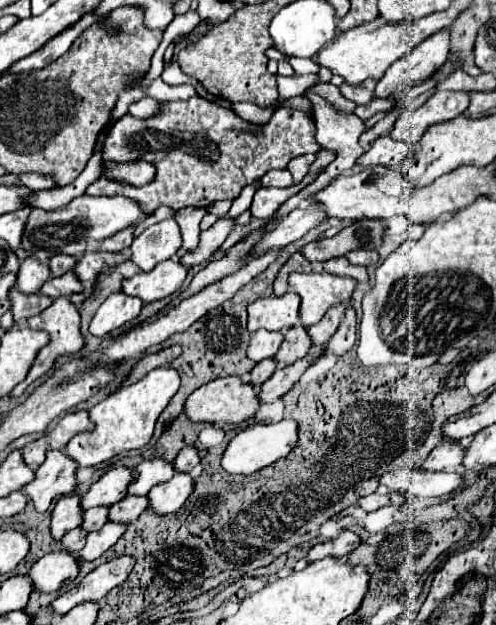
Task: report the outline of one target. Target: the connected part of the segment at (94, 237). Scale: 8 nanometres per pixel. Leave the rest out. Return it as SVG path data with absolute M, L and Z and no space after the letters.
M81 195L81 197L75 197L67 207L57 209L57 211L33 209L31 217L27 221L27 229L25 229L21 247L27 249L31 255L35 255L43 263L47 263L57 253L81 257L87 249L87 241L101 241L105 237L111 237L123 229L135 227L135 223L145 217L149 217L149 215L141 209L141 205L137 201L133 201L129 197Z

